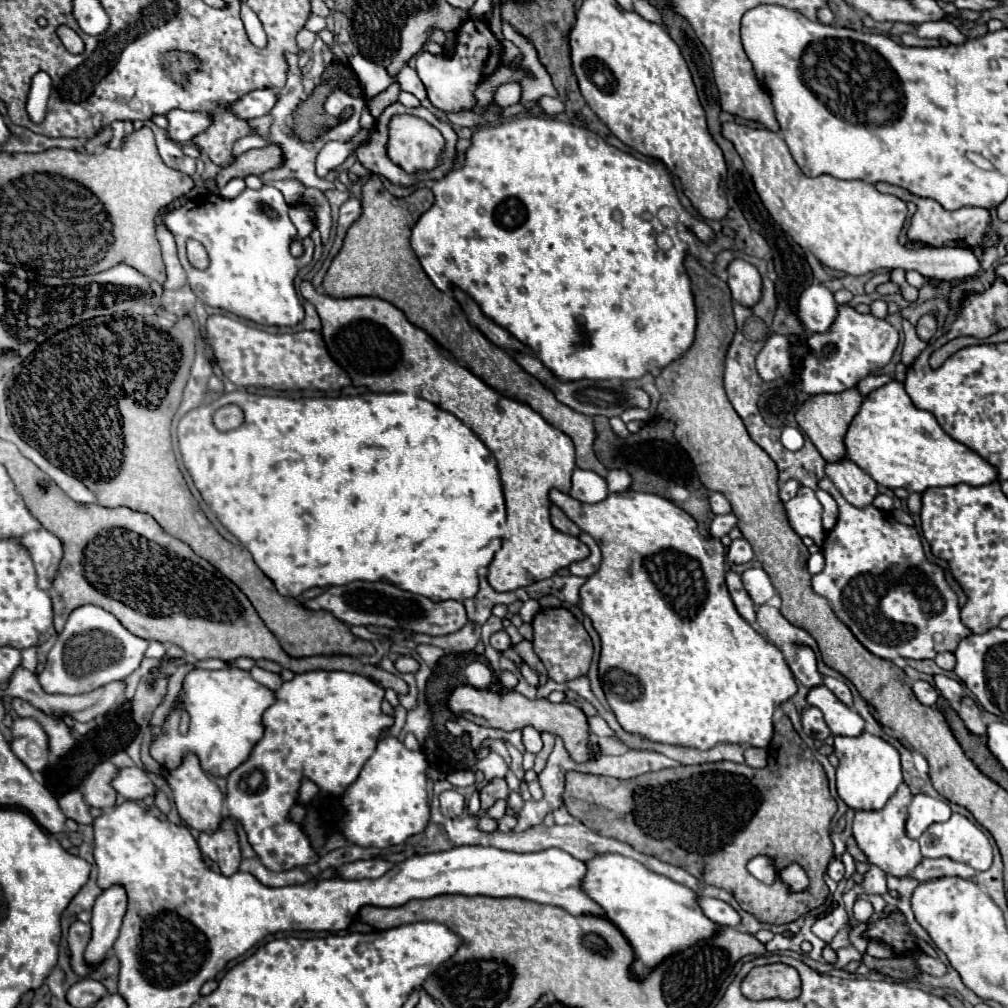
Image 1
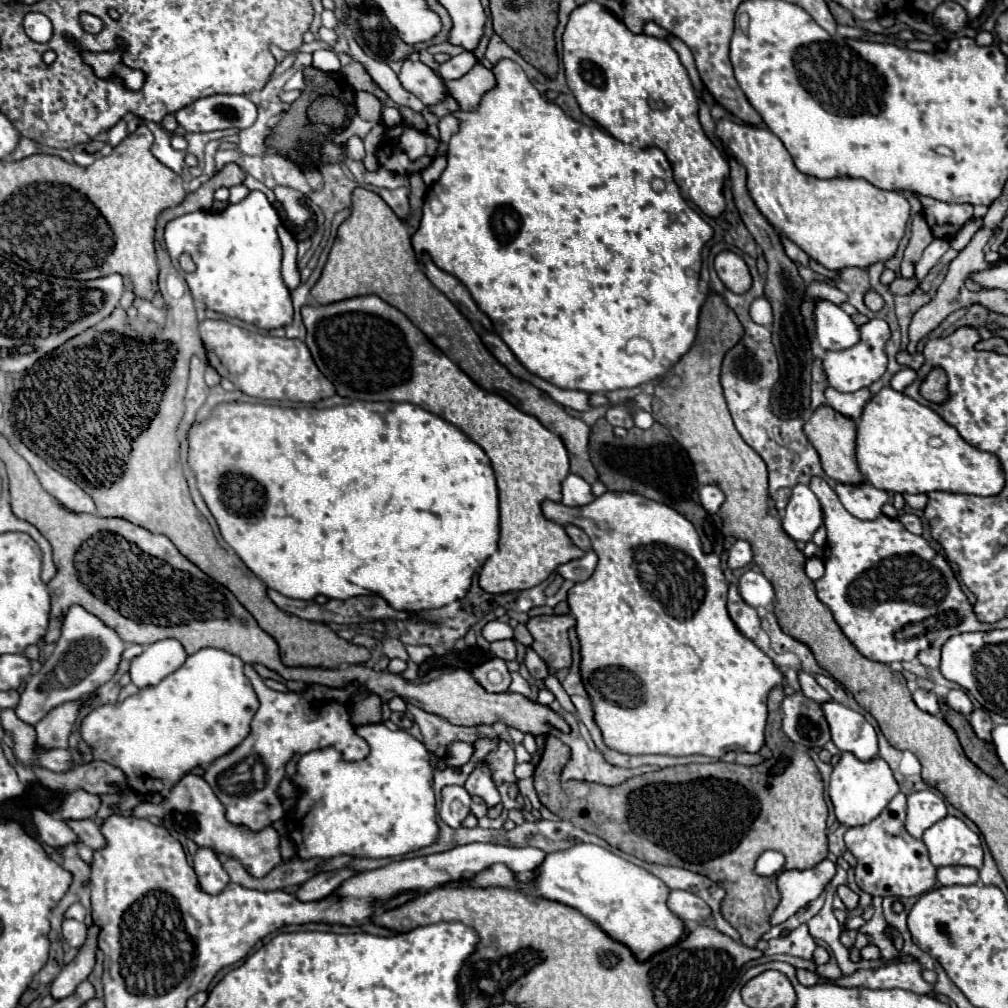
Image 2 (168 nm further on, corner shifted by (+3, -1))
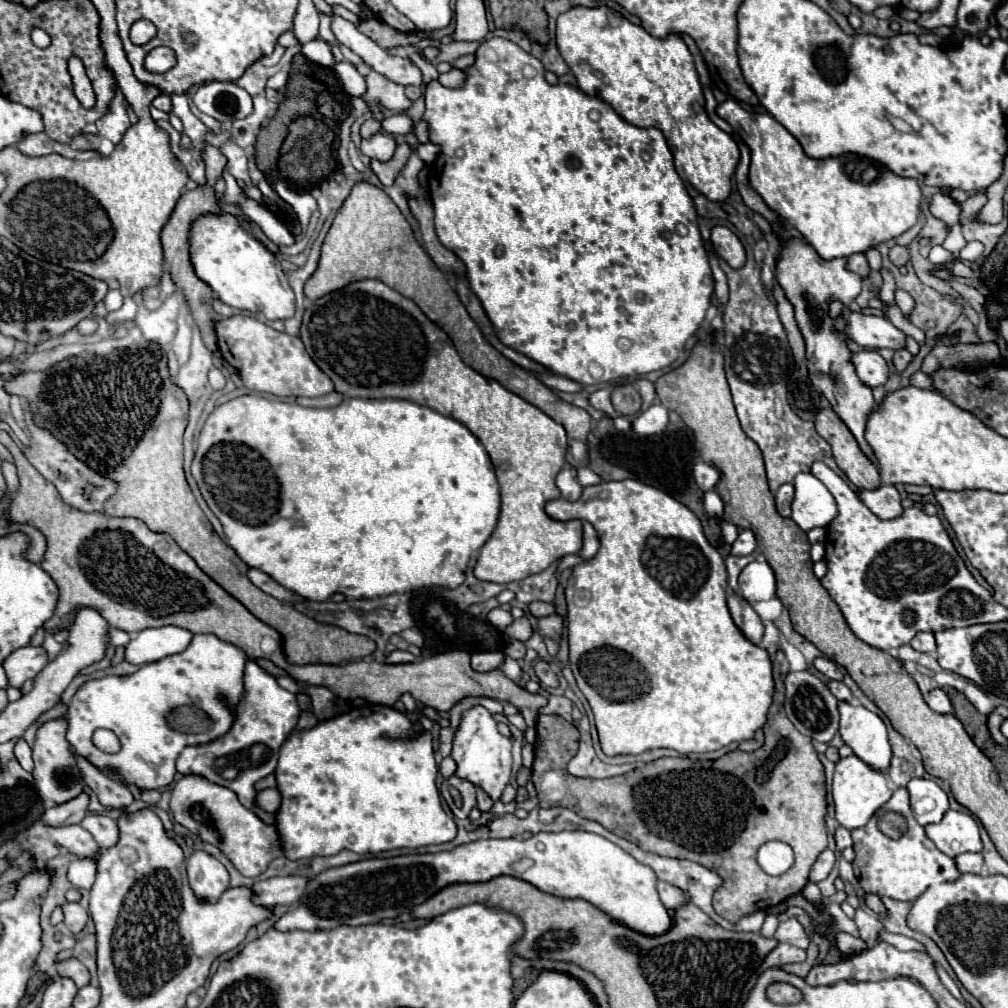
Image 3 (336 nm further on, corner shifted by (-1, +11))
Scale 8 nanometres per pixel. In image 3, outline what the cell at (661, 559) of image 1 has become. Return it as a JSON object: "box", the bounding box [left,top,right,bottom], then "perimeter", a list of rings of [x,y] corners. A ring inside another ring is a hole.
{"box":[546,479,774,755],"perimeter":[[[634,479],[624,481],[602,481],[592,487],[584,487],[582,497],[578,501],[566,499],[552,499],[546,503],[546,513],[552,519],[568,521],[568,519],[582,519],[590,521],[600,535],[600,551],[582,565],[576,565],[566,587],[566,603],[568,603],[568,641],[570,641],[570,665],[572,673],[578,681],[580,691],[588,699],[594,721],[600,737],[602,751],[606,755],[620,755],[620,753],[644,753],[656,747],[676,749],[678,753],[706,753],[716,751],[732,741],[748,741],[754,739],[754,733],[764,727],[766,711],[772,703],[774,681],[772,681],[772,661],[764,647],[754,645],[748,641],[736,623],[730,617],[726,605],[726,587],[728,587],[728,571],[720,553],[708,543],[704,537],[702,525],[698,517],[682,503],[678,503],[668,493],[644,485]]]}

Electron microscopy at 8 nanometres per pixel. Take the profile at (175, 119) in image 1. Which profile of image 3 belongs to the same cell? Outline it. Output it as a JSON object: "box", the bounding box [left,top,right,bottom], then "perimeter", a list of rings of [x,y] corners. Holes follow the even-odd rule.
{"box":[192,81,254,121],"perimeter":[[[212,81],[206,85],[200,85],[198,91],[192,97],[194,105],[218,119],[218,121],[234,121],[234,119],[244,119],[254,111],[252,105],[252,95],[238,87],[236,83],[220,83]]]}

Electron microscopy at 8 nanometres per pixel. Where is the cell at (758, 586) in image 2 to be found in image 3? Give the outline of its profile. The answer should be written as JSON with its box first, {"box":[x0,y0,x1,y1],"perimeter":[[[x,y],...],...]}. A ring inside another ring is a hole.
{"box":[740,561,776,603],"perimeter":[[[752,561],[740,573],[740,591],[748,603],[772,599],[776,595],[776,579],[766,561]]]}

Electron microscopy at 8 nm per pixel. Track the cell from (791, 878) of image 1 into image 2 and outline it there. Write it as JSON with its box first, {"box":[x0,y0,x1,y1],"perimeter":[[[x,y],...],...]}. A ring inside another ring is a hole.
{"box":[770,859,836,925],"perimeter":[[[830,859],[820,861],[816,867],[806,871],[782,871],[778,875],[778,889],[782,901],[770,915],[770,925],[784,923],[800,907],[814,901],[836,873],[836,865]]]}

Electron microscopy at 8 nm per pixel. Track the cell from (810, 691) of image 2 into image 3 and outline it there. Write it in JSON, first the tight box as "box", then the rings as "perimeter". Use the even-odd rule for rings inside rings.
{"box":[826,681,852,701],"perimeter":[[[828,681],[826,685],[828,685],[828,689],[832,691],[832,695],[834,695],[836,699],[840,699],[840,701],[850,701],[852,693],[850,693],[850,689],[848,689],[842,681]]]}

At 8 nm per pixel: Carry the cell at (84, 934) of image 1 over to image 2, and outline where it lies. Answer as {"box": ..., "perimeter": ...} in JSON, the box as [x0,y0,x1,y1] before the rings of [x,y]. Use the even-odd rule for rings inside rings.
{"box":[62,919,86,947],"perimeter":[[[66,919],[62,923],[62,937],[70,947],[82,947],[86,941],[86,925],[74,919]]]}

